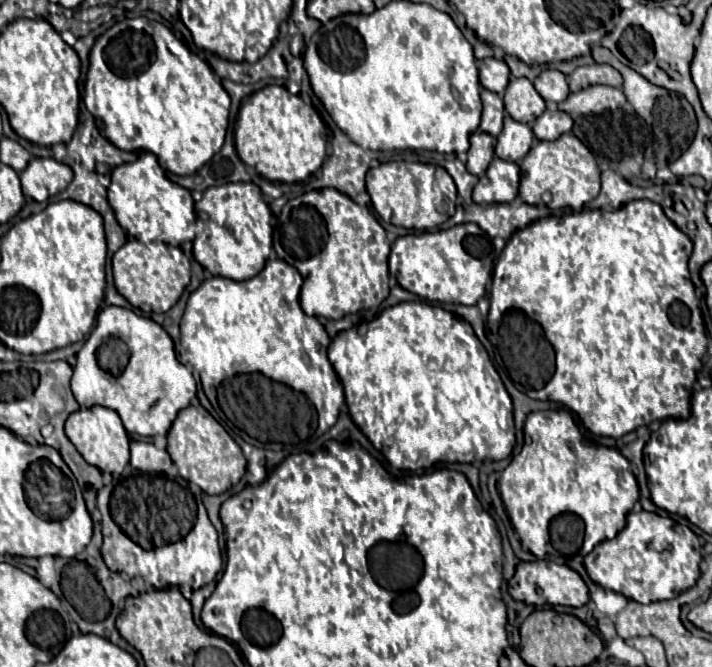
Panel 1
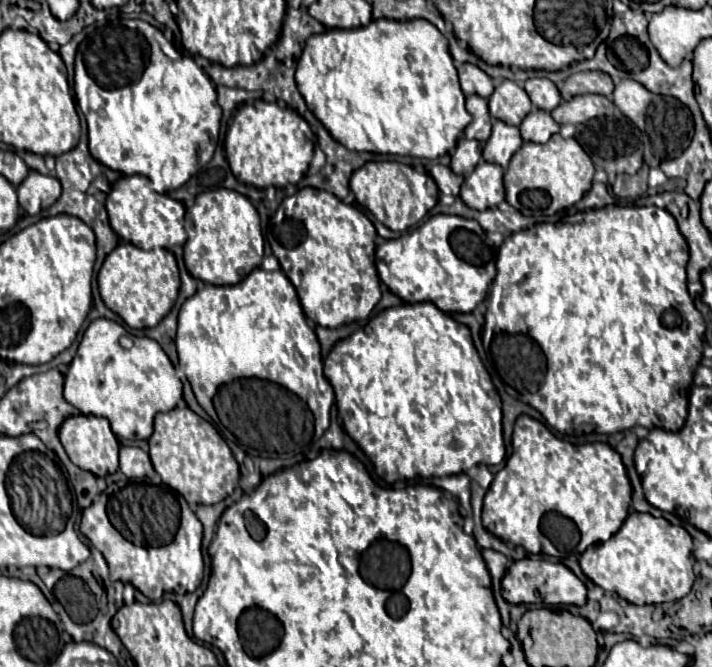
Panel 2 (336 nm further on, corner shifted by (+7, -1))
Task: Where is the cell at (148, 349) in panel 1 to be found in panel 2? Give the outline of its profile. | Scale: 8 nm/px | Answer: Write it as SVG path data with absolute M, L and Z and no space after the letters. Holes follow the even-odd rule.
M94 319L88 325L88 329L84 331L84 337L78 345L78 353L68 367L66 381L64 381L64 399L68 403L72 403L84 415L106 417L110 421L110 427L116 437L140 441L140 439L148 439L152 435L154 415L174 409L176 403L182 399L182 383L176 377L172 361L168 359L164 349L154 339L130 335L120 323L116 323L112 319ZM124 335L134 341L134 345L130 349L122 349L118 343L118 339Z

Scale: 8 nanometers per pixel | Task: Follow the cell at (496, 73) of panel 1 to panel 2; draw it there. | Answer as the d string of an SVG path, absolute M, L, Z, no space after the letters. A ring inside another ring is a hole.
M462 63L458 65L458 75L460 75L460 85L464 95L480 95L480 97L490 97L494 91L494 81L490 75L486 75L478 65L472 63Z

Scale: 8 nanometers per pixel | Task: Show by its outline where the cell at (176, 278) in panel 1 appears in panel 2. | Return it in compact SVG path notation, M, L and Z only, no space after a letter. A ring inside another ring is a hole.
M120 243L110 257L106 257L98 273L98 289L108 309L118 313L124 323L132 329L154 327L172 309L181 280L174 255L164 248L157 247L146 251L132 245Z

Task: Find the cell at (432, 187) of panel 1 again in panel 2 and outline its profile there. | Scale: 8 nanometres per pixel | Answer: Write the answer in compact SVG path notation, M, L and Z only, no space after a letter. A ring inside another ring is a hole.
M370 161L350 179L350 189L362 207L368 207L378 221L392 231L406 231L416 225L438 202L438 187L432 177L396 161Z

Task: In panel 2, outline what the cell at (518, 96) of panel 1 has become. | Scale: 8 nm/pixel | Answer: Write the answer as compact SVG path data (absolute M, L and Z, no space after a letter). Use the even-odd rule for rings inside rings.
M504 79L490 95L488 107L490 107L492 117L496 117L508 125L520 125L522 119L530 113L532 103L520 85Z

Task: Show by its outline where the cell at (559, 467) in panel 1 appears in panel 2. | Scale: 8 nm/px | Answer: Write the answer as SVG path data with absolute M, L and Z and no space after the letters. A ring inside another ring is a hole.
M520 415L512 435L514 453L504 469L494 475L494 481L484 497L482 523L502 541L522 545L528 553L548 553L558 559L580 555L588 545L608 541L624 523L632 501L632 485L620 455L606 443L575 445L552 435L552 431L528 417Z

